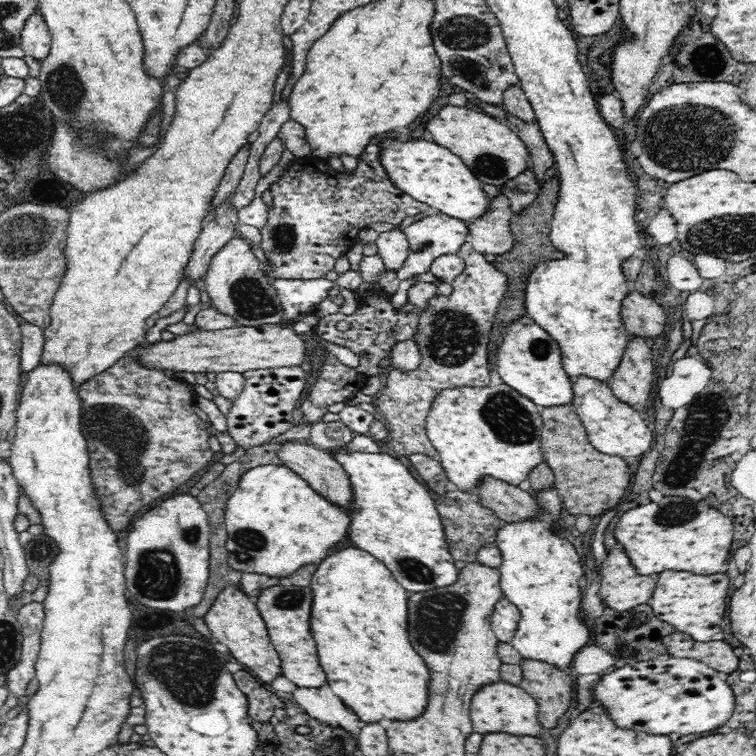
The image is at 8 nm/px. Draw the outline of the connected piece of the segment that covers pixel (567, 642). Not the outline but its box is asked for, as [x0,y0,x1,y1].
[495,484,590,671]

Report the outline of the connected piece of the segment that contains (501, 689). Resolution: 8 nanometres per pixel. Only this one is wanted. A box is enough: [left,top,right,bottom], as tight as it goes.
[469,679,541,737]

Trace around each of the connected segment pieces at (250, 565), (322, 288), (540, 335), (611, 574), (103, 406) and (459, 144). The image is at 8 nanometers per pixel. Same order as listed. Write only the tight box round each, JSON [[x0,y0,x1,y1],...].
[[225,464,351,582],[272,277,335,326],[496,316,573,407],[597,550,658,612],[77,355,212,534],[425,105,530,188]]

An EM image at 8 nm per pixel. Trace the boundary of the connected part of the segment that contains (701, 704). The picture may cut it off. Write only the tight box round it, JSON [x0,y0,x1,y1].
[592,654,735,736]

